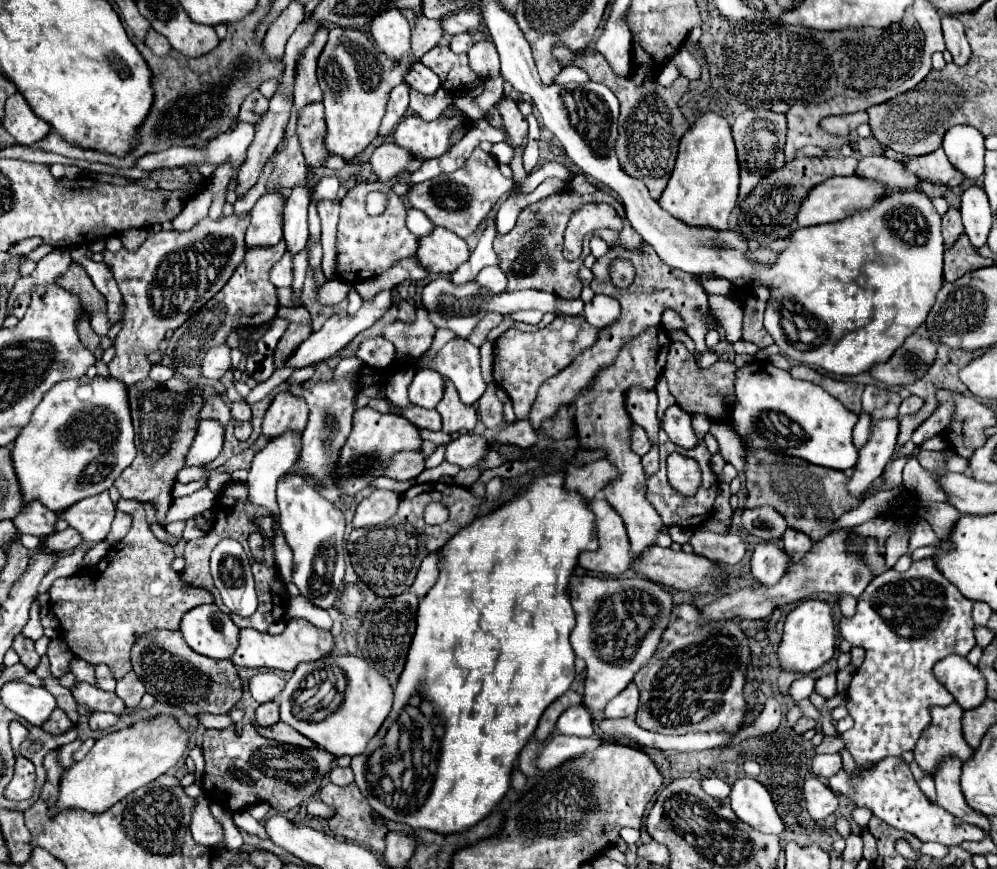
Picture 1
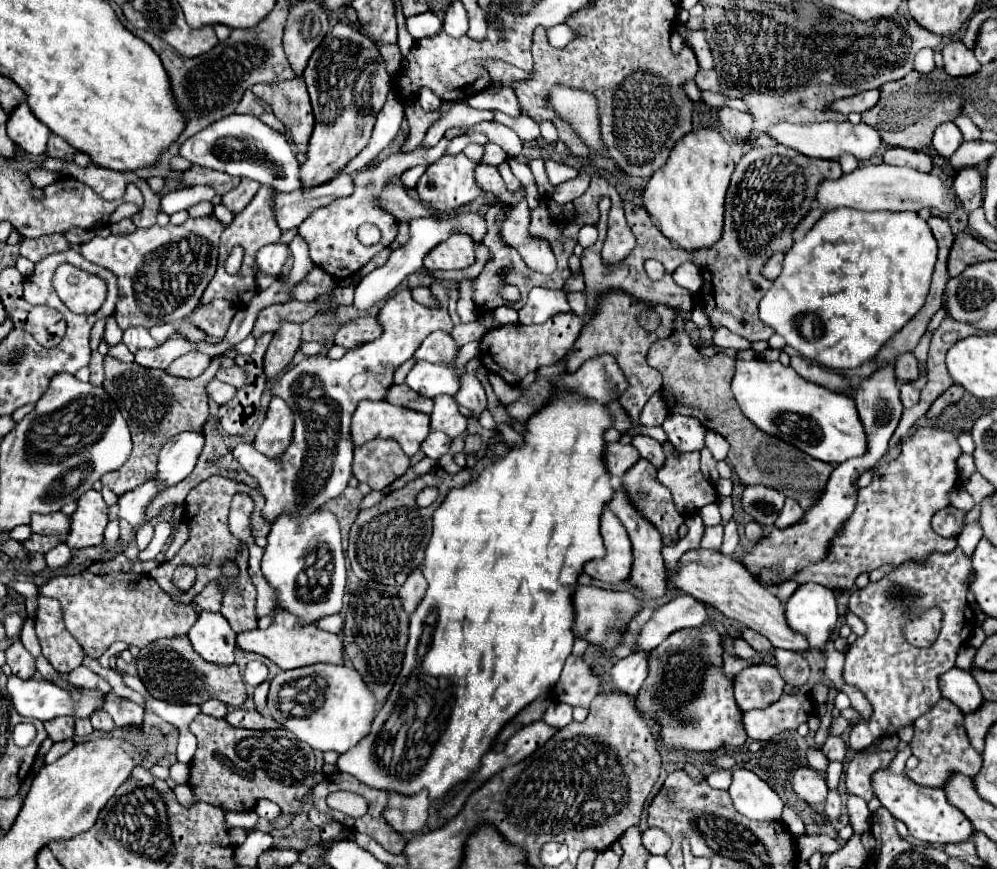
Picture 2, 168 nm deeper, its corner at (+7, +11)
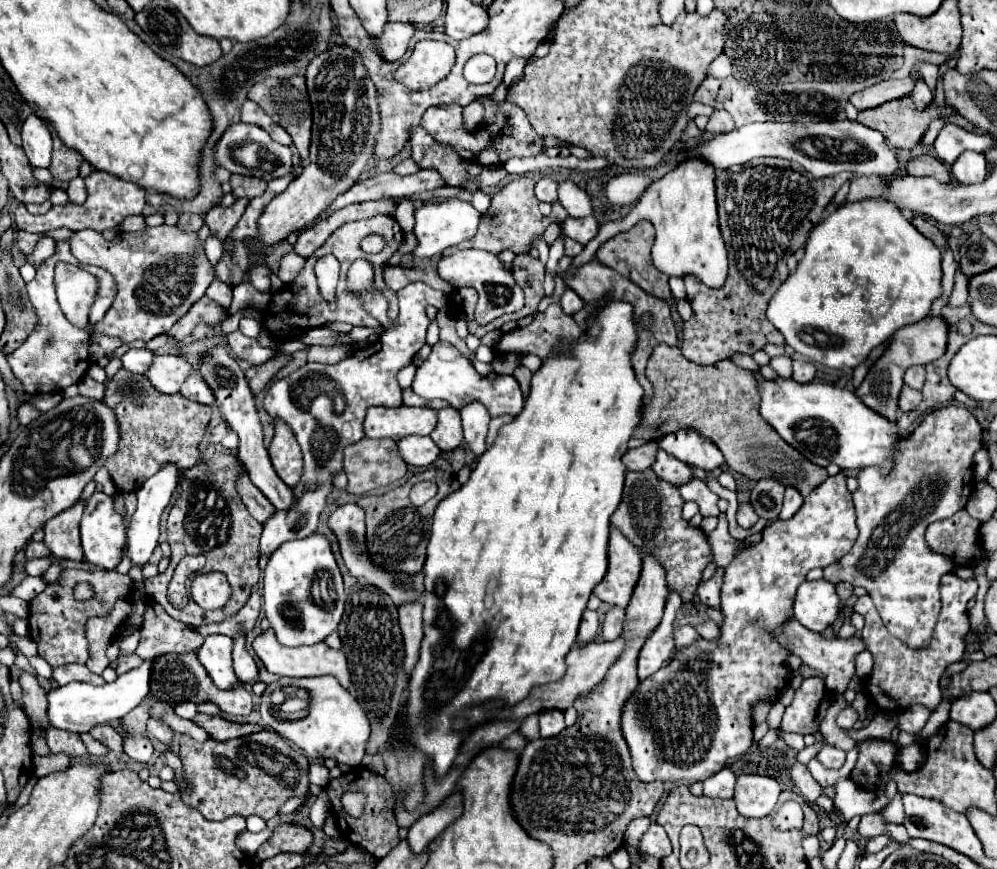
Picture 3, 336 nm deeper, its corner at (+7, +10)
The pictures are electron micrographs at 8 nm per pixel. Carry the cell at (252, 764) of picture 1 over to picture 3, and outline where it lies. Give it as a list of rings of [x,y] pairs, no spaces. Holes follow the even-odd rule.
[[[255,732],[233,740],[213,740],[207,738],[203,744],[189,736],[181,736],[183,770],[191,782],[191,790],[185,792],[183,800],[197,808],[207,820],[225,820],[229,816],[257,814],[263,820],[273,818],[279,808],[293,796],[303,796],[309,792],[309,760],[289,746],[275,732]],[[229,762],[233,768],[229,768]]]

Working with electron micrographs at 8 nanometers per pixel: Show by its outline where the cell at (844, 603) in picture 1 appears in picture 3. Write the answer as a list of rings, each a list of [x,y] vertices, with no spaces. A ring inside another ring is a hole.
[[[865,650],[865,652],[861,652],[861,656],[857,656],[857,678],[865,682],[865,678],[871,674],[871,670],[873,670],[873,658]]]

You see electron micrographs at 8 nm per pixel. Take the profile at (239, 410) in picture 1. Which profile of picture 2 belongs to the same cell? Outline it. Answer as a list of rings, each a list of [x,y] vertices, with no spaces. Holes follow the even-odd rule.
[[[213,379],[207,385],[207,393],[209,393],[209,397],[213,397],[213,401],[217,401],[219,405],[225,405],[237,395],[237,389],[233,385],[227,385],[227,383],[221,383],[221,381]]]

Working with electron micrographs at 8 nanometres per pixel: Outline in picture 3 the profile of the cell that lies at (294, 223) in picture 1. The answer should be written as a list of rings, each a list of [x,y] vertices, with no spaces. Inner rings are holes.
[[[259,264],[251,266],[249,272],[247,272],[247,280],[249,280],[257,290],[261,290],[261,292],[269,292],[269,288],[271,288],[269,276],[271,276],[269,268],[267,268],[267,266],[259,266]]]

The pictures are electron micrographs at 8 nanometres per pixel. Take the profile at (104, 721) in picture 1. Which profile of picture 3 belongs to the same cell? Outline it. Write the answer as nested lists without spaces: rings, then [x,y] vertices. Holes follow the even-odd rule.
[[[99,724],[95,726],[91,732],[89,732],[95,740],[99,740],[101,744],[105,744],[109,750],[113,752],[123,752],[123,738],[111,728],[111,726],[105,726],[105,724]]]

